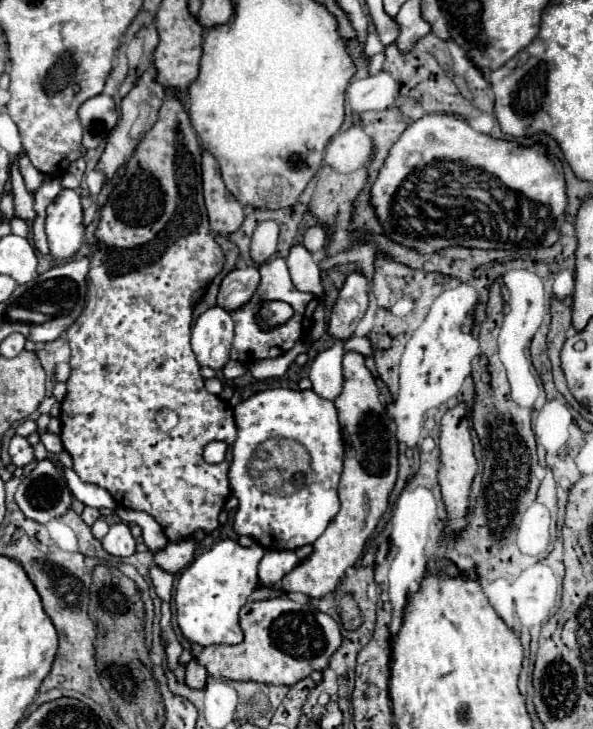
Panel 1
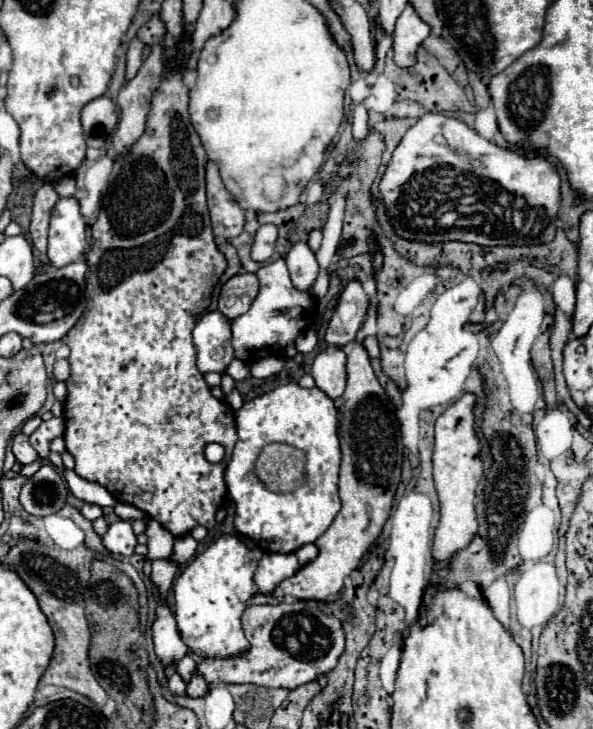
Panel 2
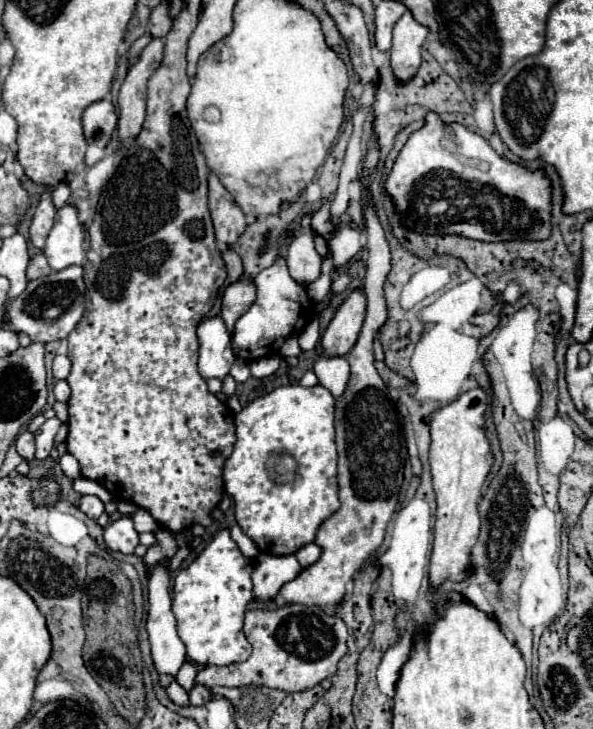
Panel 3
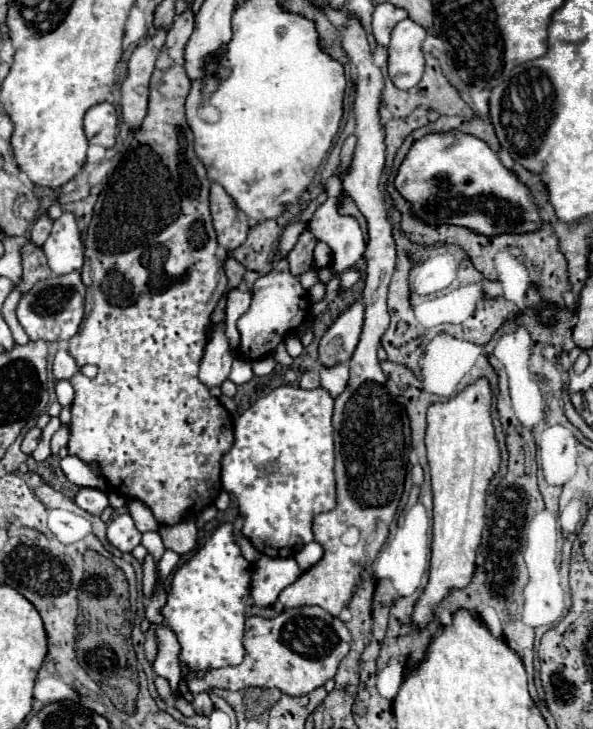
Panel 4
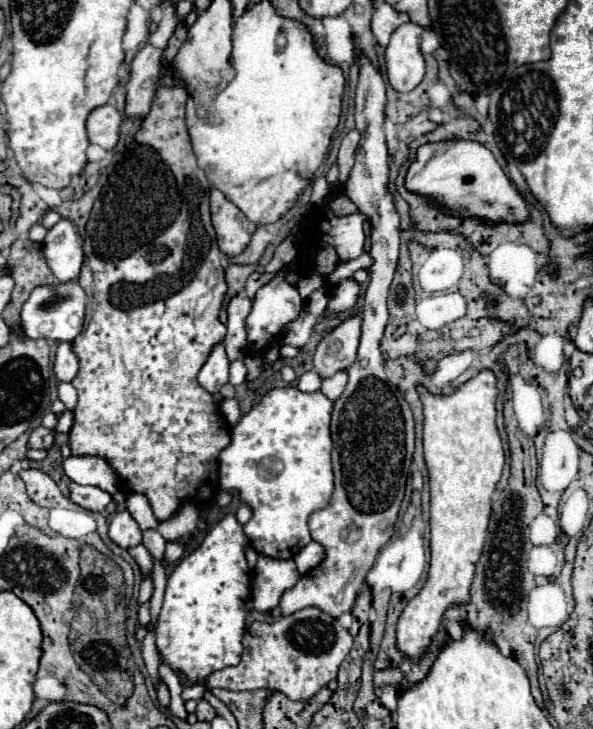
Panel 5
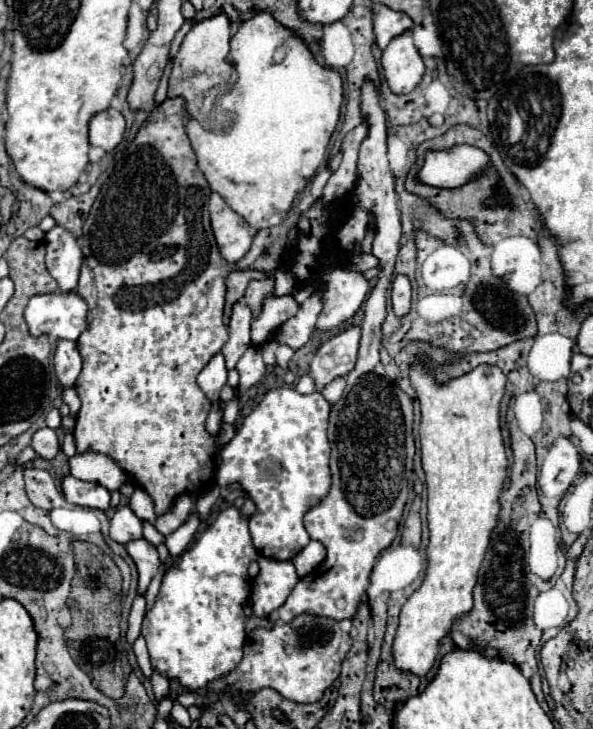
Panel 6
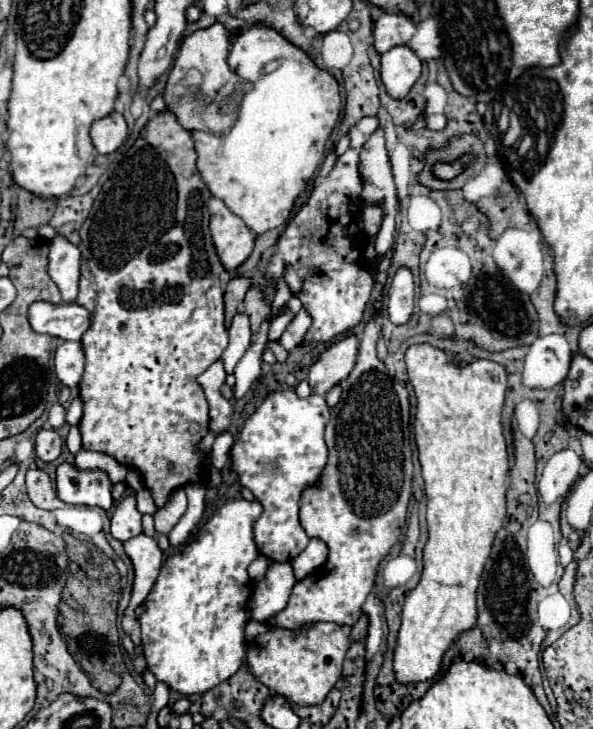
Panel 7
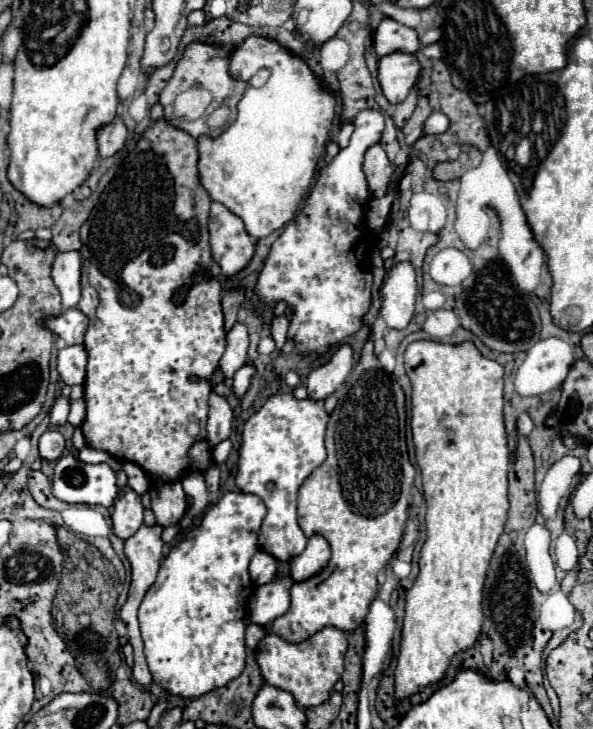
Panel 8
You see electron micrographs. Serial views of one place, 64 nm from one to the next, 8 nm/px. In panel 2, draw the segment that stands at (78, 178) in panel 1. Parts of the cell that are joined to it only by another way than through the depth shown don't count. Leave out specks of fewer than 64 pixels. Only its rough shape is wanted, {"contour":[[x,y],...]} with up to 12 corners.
{"contour":[[68,174],[56,182],[60,196],[72,196],[76,192],[76,178]]}

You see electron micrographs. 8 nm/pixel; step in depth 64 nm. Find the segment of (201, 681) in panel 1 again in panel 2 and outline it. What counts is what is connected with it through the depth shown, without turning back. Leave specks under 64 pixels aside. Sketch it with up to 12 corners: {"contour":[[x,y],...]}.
{"contour":[[192,672],[186,684],[188,696],[204,696],[208,682]]}

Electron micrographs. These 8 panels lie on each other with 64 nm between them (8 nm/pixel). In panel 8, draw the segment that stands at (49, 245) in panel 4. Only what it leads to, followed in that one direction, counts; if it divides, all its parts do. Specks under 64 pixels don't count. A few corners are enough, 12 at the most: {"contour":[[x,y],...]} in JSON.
{"contour":[[58,252],[52,280],[62,306],[80,300],[80,254]]}

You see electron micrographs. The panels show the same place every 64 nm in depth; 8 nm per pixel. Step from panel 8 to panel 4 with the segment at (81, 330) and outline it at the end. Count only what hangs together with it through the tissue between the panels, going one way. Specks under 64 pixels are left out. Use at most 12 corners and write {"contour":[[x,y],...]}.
{"contour":[[80,272],[22,294],[30,340],[68,340],[84,318]]}

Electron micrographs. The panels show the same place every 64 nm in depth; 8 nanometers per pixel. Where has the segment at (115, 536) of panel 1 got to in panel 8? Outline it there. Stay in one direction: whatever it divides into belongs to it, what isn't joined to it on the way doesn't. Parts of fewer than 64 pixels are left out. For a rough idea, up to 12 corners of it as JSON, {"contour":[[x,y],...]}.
{"contour":[[134,490],[114,504],[112,530],[128,540],[142,526],[142,504]]}

